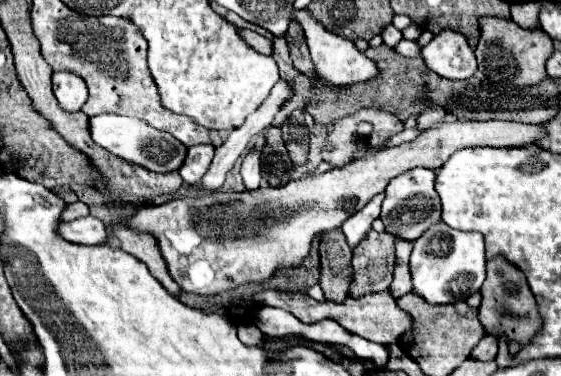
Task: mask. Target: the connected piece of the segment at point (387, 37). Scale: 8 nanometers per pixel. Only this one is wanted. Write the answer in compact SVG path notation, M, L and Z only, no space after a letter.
M389 24L384 28L381 33L383 42L393 48L396 46L398 42L403 39L402 32L393 26L393 24Z

